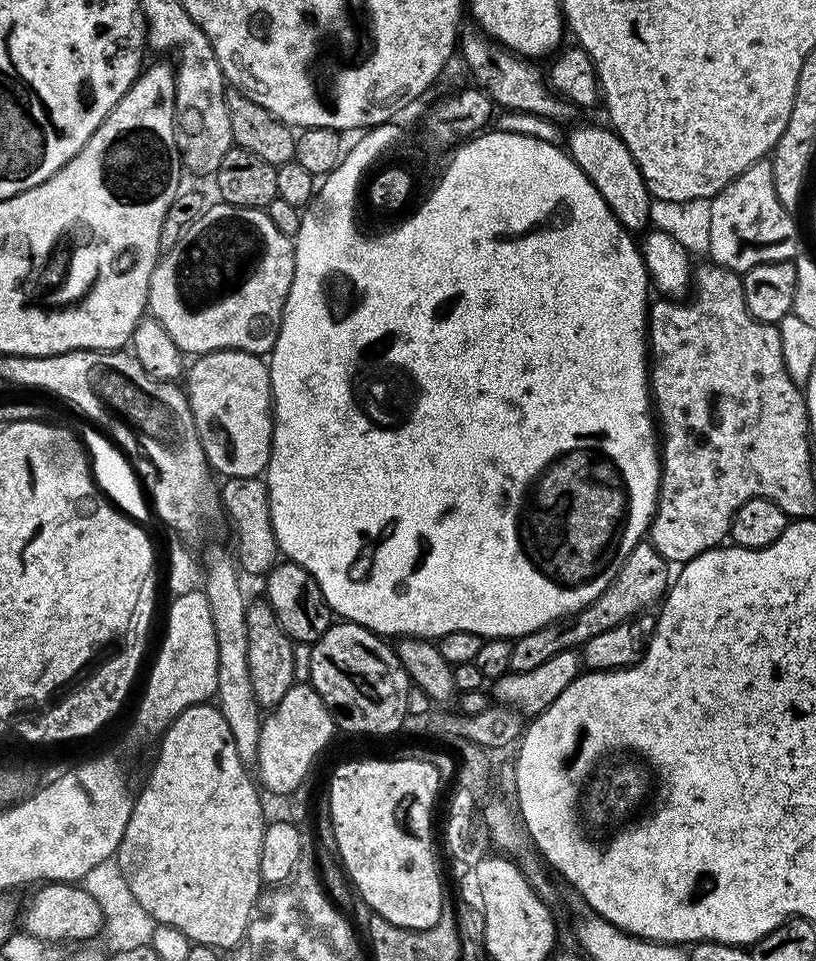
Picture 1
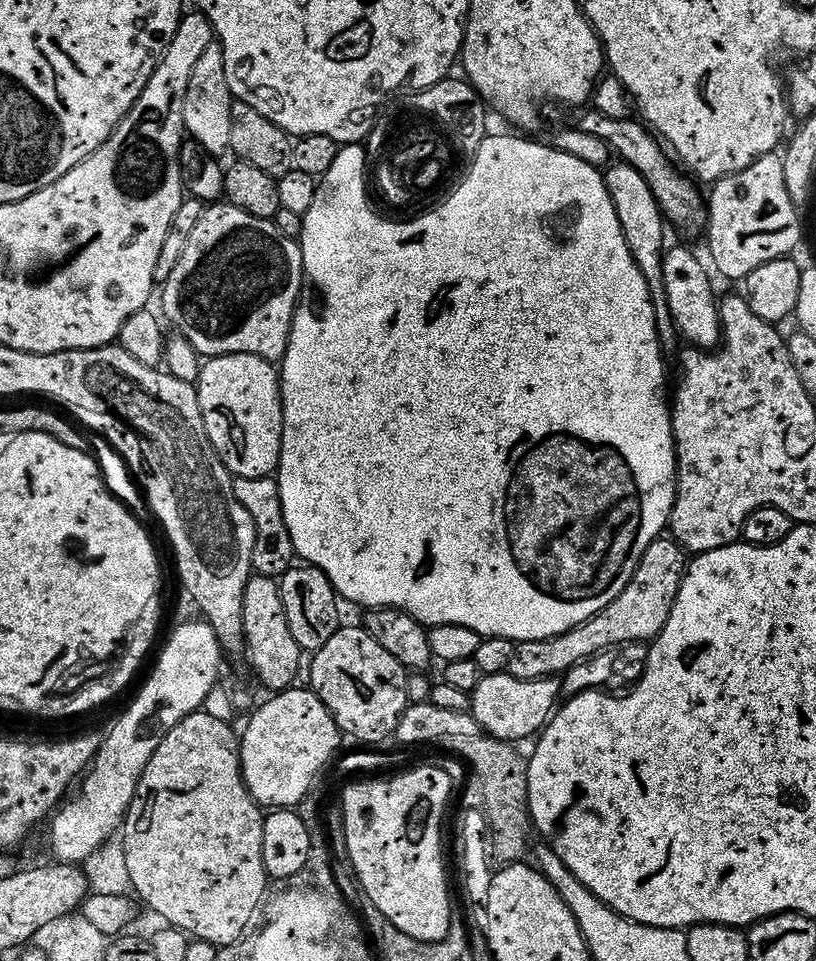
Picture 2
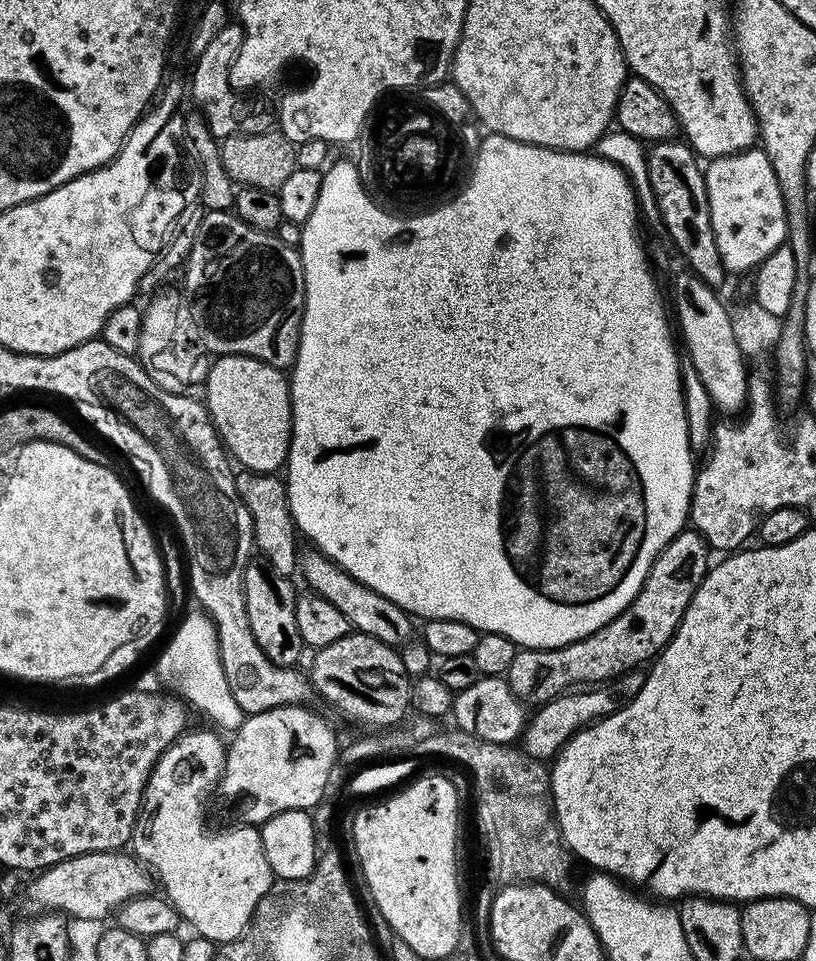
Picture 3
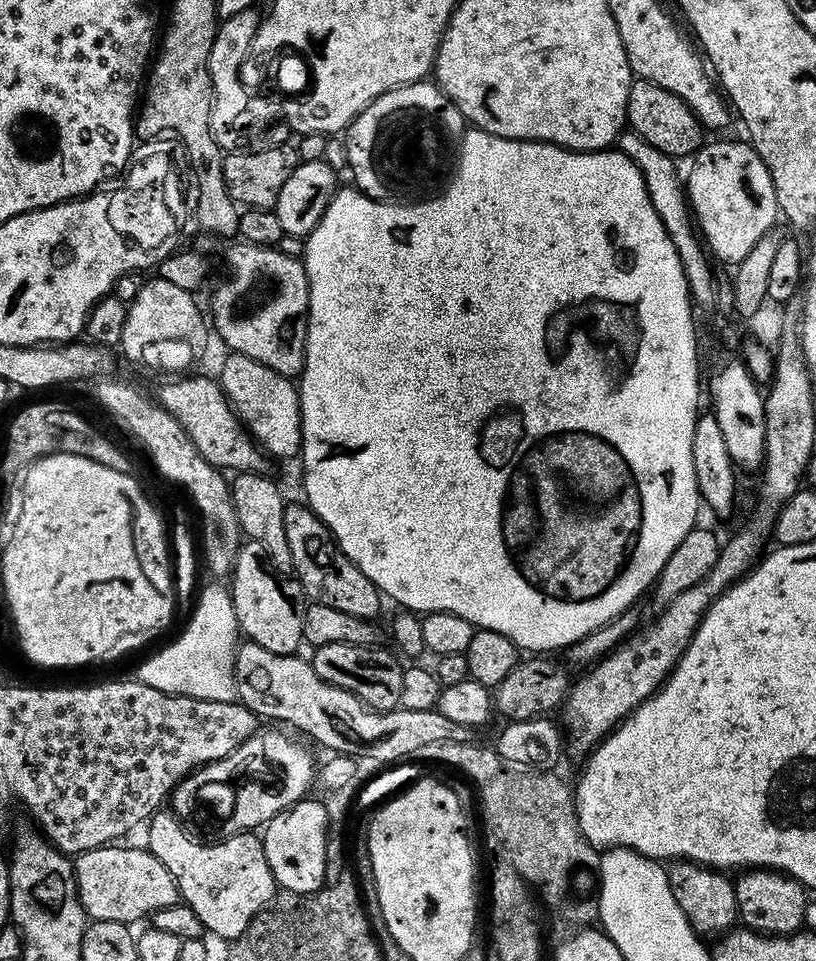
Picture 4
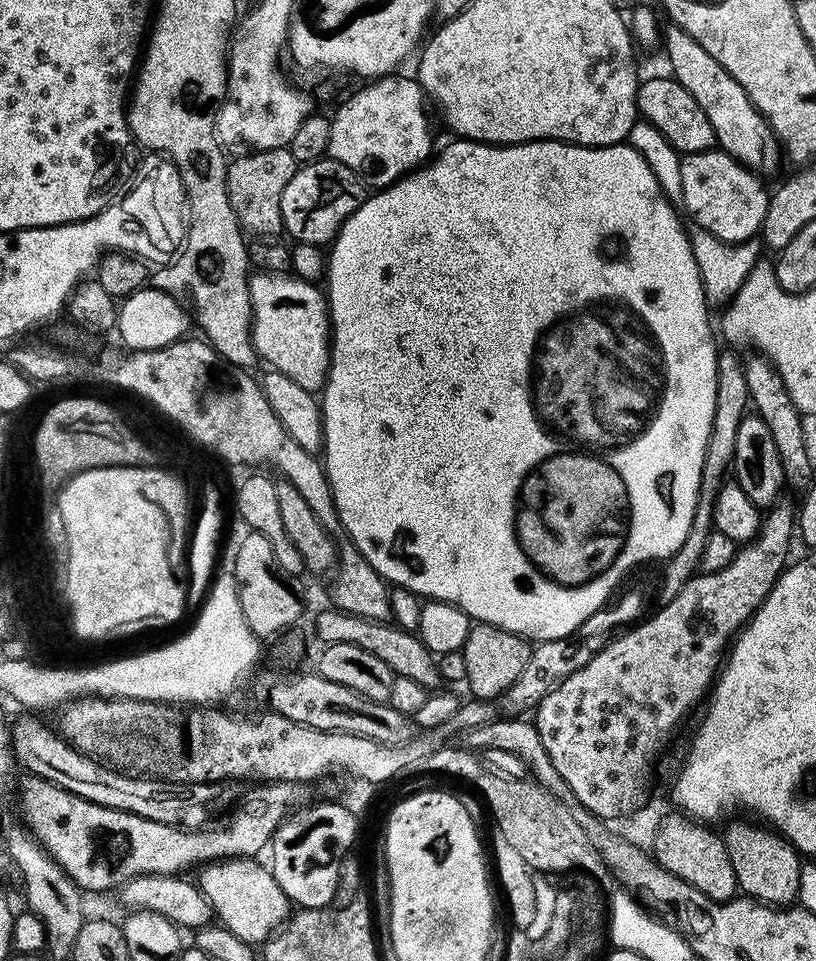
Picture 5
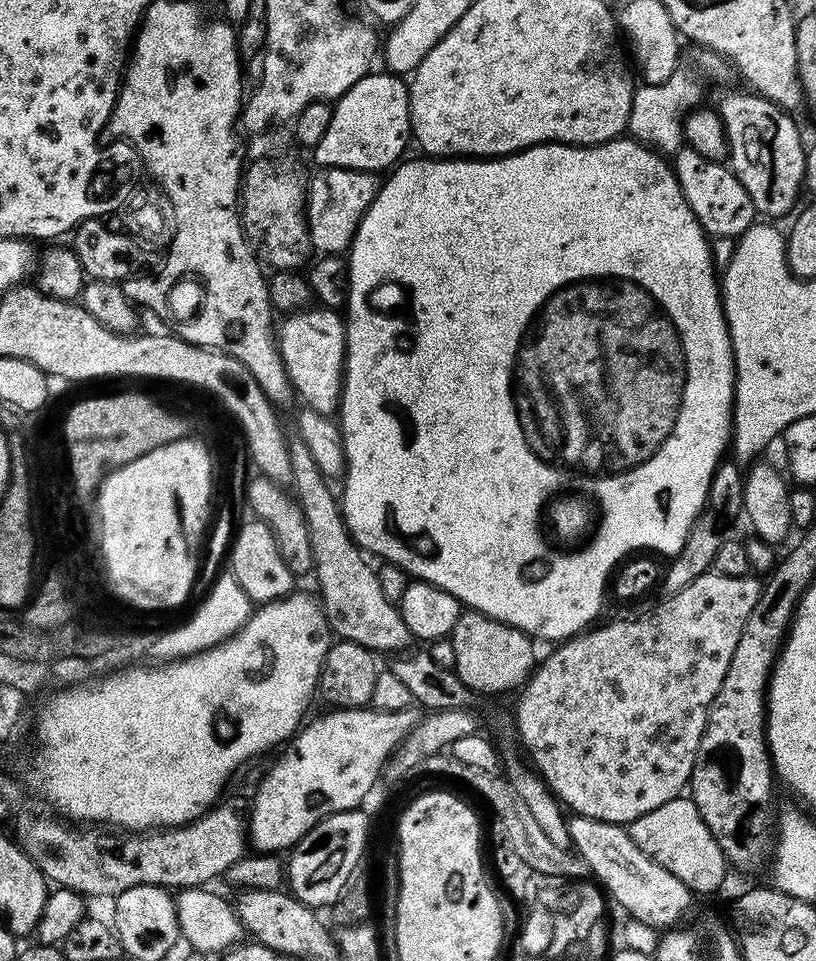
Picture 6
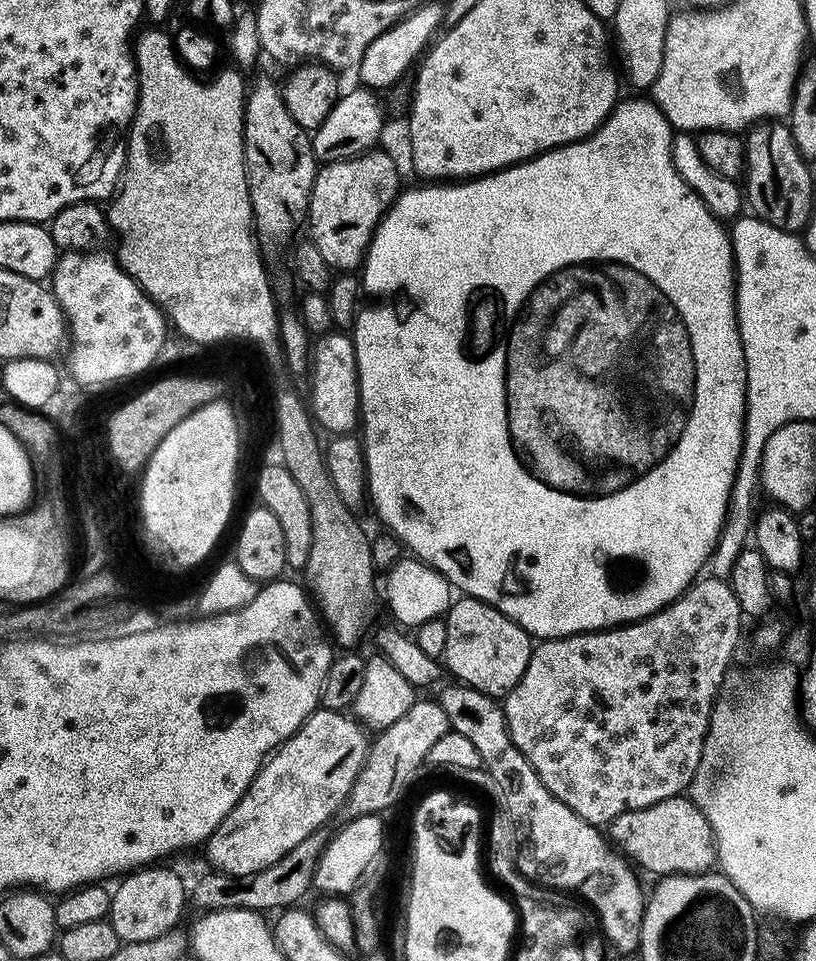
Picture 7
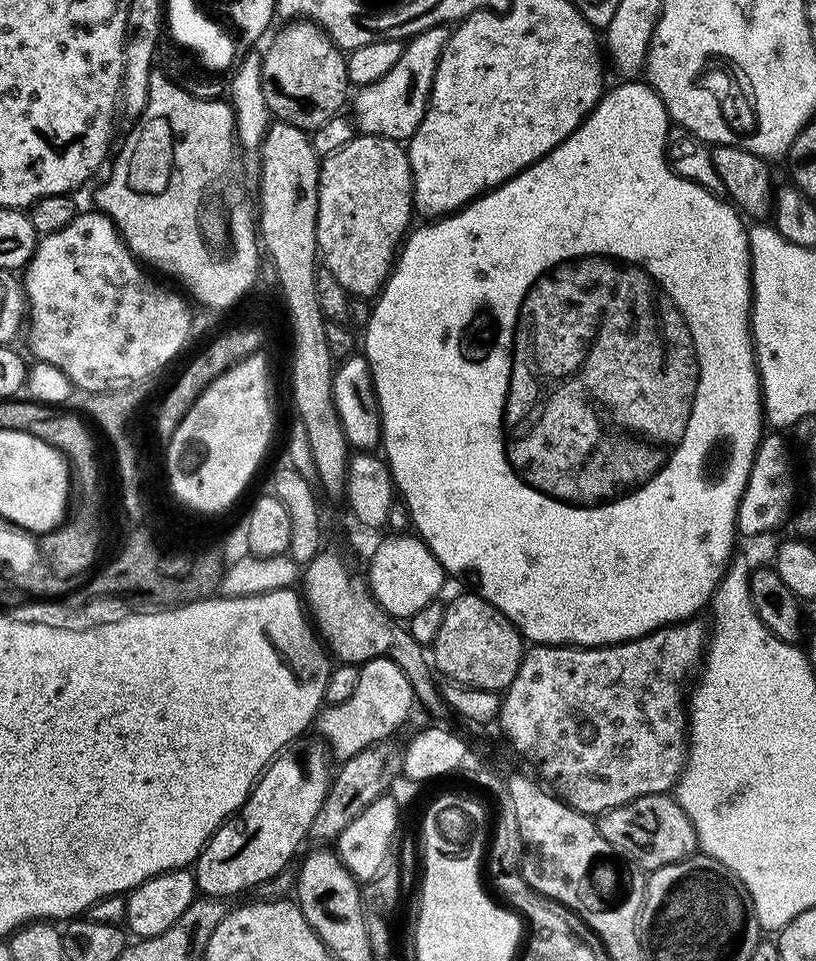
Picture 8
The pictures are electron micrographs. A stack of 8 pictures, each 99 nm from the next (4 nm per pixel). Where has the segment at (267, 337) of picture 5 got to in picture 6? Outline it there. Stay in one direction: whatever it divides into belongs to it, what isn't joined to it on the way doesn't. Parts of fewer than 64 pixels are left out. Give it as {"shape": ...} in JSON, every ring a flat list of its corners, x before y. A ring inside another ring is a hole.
{"shape":[[312,306,302,312,285,315,278,324,278,343,286,374,290,378,295,395,313,408,319,416,332,416,339,409,340,396,344,393,344,354,346,351,346,320,339,311,323,306]]}

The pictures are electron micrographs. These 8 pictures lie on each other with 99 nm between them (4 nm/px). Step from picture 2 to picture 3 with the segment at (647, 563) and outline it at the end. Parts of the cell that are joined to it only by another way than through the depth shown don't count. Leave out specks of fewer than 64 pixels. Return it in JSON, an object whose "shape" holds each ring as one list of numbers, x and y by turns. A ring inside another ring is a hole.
{"shape":[[695,530,677,534,654,558,654,566,642,582,642,590,608,624,602,625,594,634,576,640,561,648,520,648,510,662,506,679,510,690,528,706,539,706,558,698,563,692,571,692,577,686,600,686,612,679,647,665,660,655,670,642,680,624,690,598,698,590,710,567,710,549]]}

